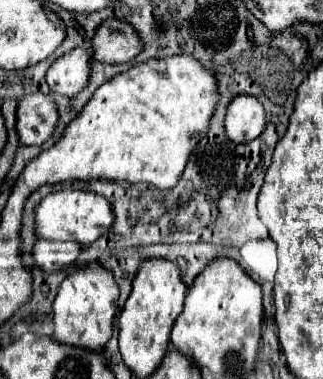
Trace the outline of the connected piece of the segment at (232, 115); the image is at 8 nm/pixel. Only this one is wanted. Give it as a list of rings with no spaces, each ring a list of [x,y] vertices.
[[[234,97],[226,113],[226,135],[234,143],[248,143],[266,129],[266,111],[256,97]]]

